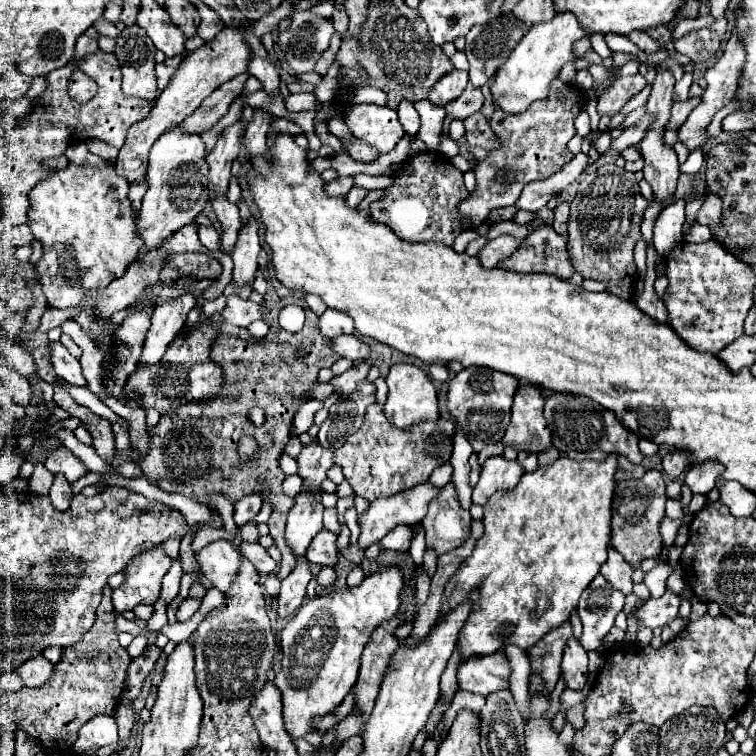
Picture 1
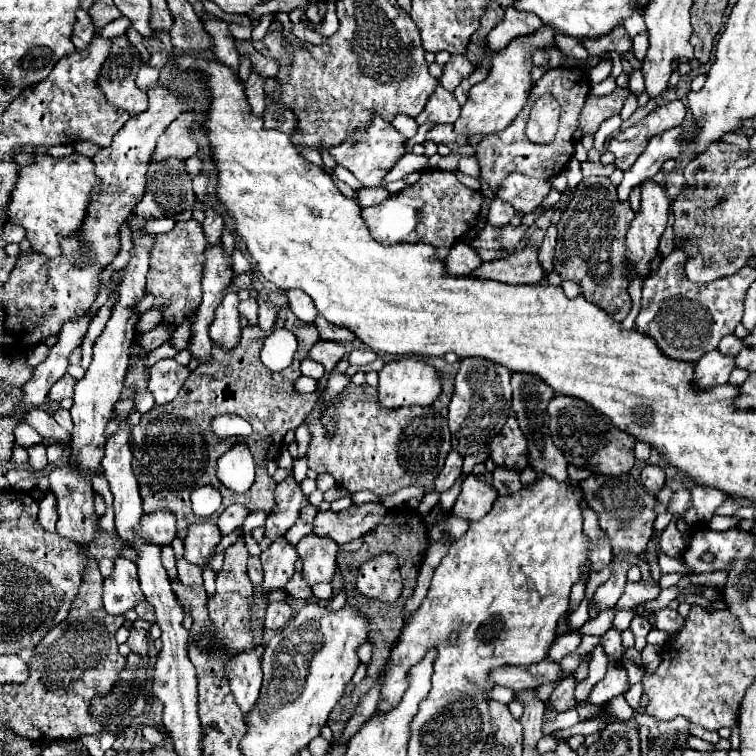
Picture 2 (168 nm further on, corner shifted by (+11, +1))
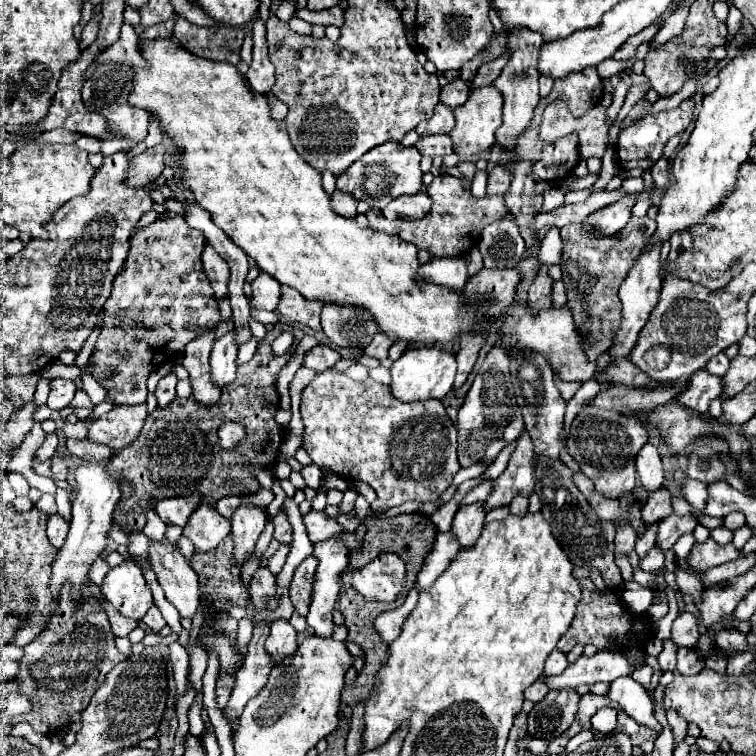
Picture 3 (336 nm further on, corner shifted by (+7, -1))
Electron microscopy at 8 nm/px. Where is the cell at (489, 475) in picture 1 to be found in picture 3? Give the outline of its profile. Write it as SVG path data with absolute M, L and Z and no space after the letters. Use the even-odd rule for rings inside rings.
M480 503L460 507L452 521L452 535L458 539L460 549L468 549L482 533L486 511L480 511Z

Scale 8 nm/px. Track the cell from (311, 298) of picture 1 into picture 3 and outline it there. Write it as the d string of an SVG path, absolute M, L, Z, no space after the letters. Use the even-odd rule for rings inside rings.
M282 285L281 297L278 303L278 313L288 319L290 323L306 325L314 331L320 331L320 311L324 303L308 301L294 288Z

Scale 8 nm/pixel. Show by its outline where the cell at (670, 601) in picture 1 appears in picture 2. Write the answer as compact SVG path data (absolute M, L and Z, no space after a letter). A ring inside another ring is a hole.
M668 607L656 609L656 611L652 611L652 615L654 615L654 627L670 631L670 633L678 633L680 625L684 623L684 617L680 617L678 611L672 611Z

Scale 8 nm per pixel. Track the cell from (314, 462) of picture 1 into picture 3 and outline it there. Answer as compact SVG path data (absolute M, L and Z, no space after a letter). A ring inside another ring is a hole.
M284 509L272 519L272 523L274 523L274 527L276 527L274 539L280 541L280 543L284 543L284 545L290 545L290 543L292 543L292 527L290 527L286 515L284 515Z

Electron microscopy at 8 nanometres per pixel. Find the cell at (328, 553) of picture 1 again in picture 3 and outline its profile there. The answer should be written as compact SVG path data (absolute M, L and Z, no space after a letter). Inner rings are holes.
M332 537L314 545L314 557L318 557L320 563L306 623L314 631L314 635L330 637L334 631L332 611L340 593L340 573L348 567L350 549L342 539Z

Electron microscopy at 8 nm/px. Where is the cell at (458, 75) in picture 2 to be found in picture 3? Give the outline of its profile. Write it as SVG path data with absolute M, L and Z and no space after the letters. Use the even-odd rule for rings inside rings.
M458 77L456 81L450 81L450 83L440 91L440 103L444 103L446 107L456 109L456 107L464 105L464 101L468 99L468 93L470 93L468 85Z

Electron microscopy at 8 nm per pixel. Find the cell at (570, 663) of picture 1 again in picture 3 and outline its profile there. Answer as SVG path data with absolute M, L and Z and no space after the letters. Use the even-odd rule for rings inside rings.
M552 689L528 713L528 735L552 741L574 721L580 695L574 689Z

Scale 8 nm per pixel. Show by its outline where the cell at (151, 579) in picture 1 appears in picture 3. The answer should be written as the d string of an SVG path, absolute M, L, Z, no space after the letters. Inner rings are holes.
M128 559L110 569L102 583L102 595L124 615L140 621L152 607L152 593L142 577L140 567Z

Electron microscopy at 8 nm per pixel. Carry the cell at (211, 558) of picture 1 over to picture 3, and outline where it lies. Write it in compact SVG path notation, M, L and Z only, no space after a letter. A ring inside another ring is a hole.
M202 503L184 525L184 535L194 543L196 551L212 551L230 533L230 521L212 505Z

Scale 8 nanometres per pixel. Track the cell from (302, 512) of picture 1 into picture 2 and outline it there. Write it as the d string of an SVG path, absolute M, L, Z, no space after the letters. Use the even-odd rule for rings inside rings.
M276 537L260 555L260 559L264 567L264 583L260 585L260 589L264 593L270 593L274 589L282 589L292 577L298 553L296 547L286 541L286 537Z

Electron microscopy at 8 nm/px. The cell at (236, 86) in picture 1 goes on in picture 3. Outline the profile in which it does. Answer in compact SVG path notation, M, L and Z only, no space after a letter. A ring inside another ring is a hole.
M162 145L136 155L130 161L130 169L128 169L124 181L130 187L144 187L146 183L152 183L164 169L164 157L166 157L166 153L164 153Z

